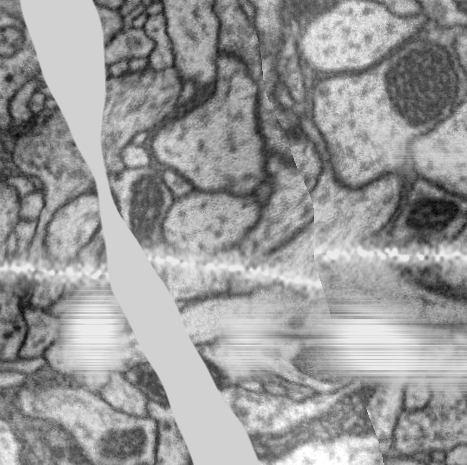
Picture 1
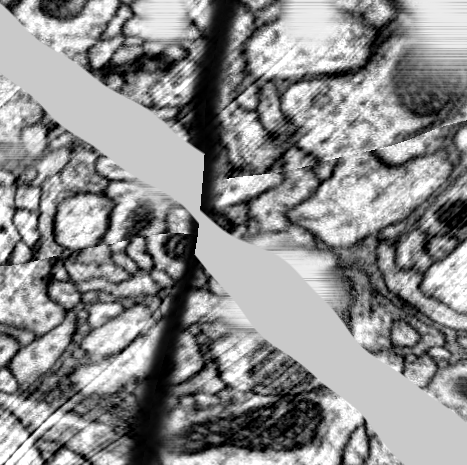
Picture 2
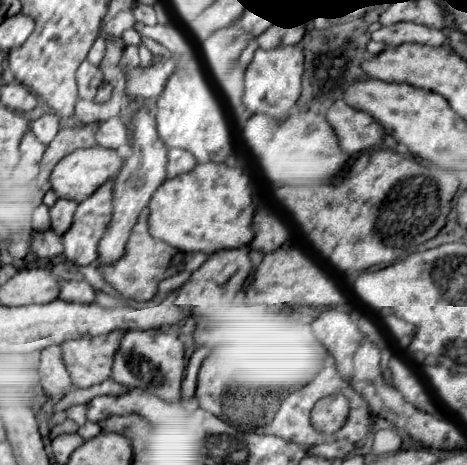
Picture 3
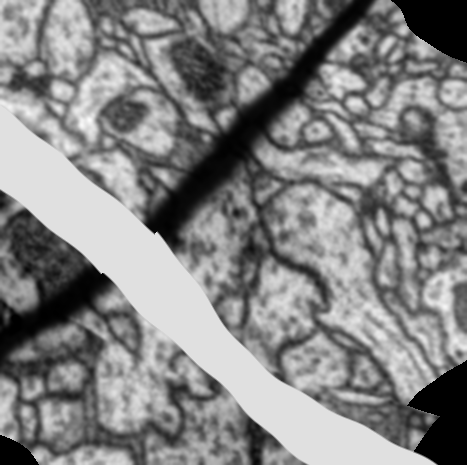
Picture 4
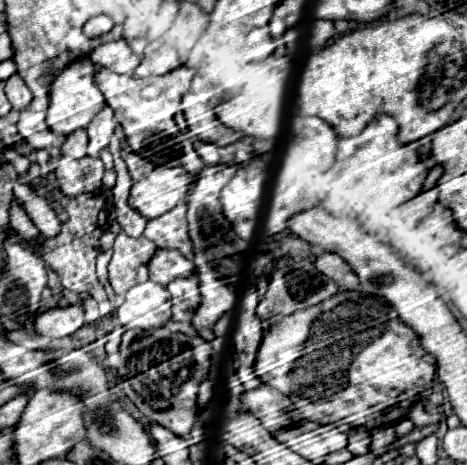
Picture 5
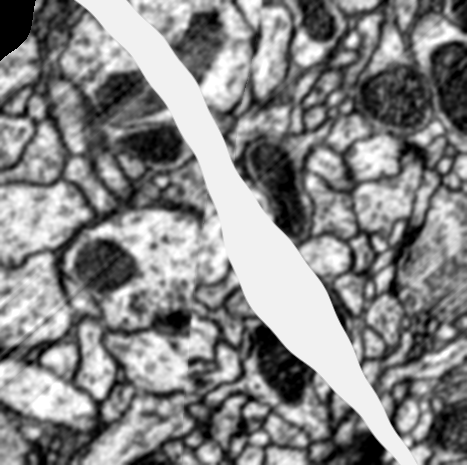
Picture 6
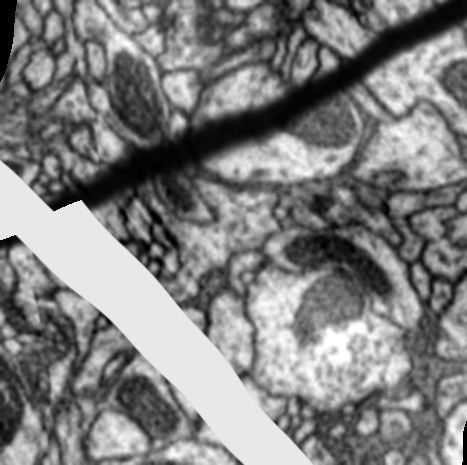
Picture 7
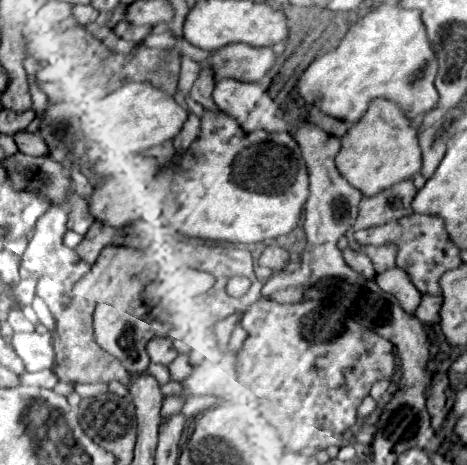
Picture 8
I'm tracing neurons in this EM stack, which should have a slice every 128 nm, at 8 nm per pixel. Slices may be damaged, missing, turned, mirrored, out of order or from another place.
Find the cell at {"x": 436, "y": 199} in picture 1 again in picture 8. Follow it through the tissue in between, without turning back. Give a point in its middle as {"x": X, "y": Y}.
{"x": 425, "y": 252}

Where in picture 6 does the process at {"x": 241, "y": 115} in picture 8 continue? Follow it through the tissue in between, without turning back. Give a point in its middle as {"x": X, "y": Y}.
{"x": 95, "y": 375}

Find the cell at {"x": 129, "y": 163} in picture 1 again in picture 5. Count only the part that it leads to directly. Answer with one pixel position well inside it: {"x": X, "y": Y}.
{"x": 139, "y": 168}

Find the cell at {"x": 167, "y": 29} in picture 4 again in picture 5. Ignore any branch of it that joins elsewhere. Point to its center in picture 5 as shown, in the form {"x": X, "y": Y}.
{"x": 173, "y": 450}

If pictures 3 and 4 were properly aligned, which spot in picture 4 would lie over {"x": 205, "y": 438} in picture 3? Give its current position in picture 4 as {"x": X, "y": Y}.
{"x": 59, "y": 134}

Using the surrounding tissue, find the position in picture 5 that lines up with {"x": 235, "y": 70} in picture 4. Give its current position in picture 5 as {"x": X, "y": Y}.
{"x": 129, "y": 342}

